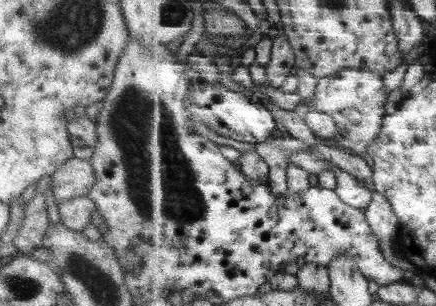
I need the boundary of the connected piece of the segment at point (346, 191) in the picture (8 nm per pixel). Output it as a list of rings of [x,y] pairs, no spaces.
[[[332,163],[327,164],[328,171],[335,172],[337,174],[339,186],[337,193],[341,196],[341,199],[349,205],[355,208],[367,209],[371,200],[373,200],[373,187],[372,185],[365,184],[361,179],[355,178],[353,174],[341,170]]]

